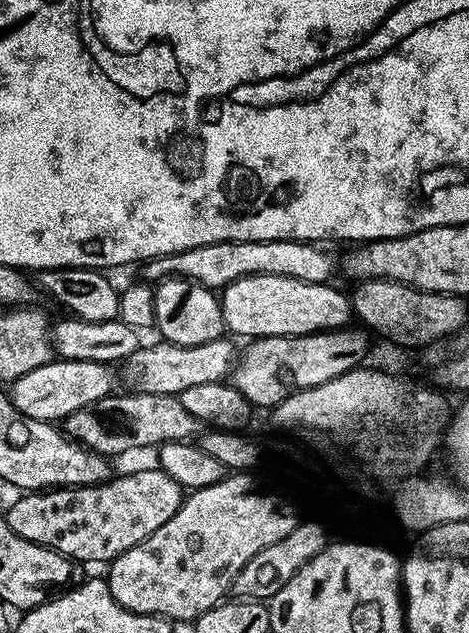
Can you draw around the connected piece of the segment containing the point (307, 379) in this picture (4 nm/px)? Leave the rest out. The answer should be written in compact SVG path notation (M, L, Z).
M348 326L314 332L308 336L265 336L252 339L248 343L251 345L247 353L244 356L242 353L241 359L234 365L233 387L242 392L248 405L256 404L259 408L271 410L300 388L321 386L321 382L341 378L341 374L352 372L364 363L368 333L362 327L359 328Z

